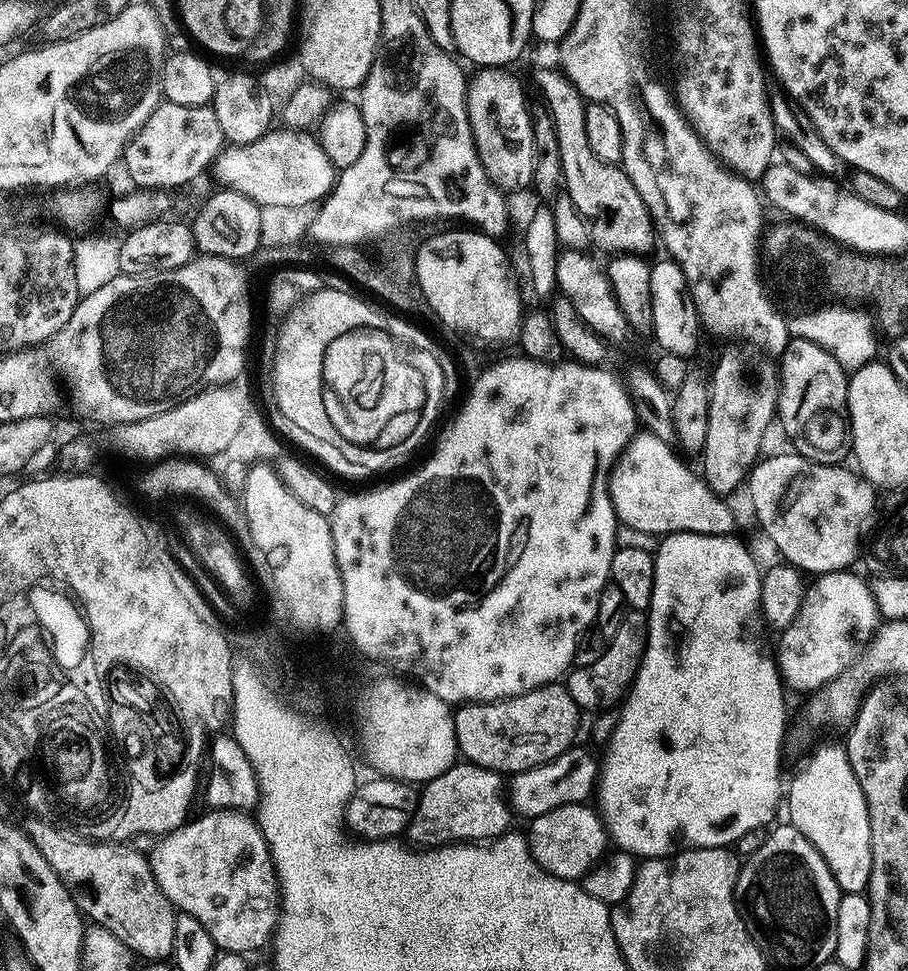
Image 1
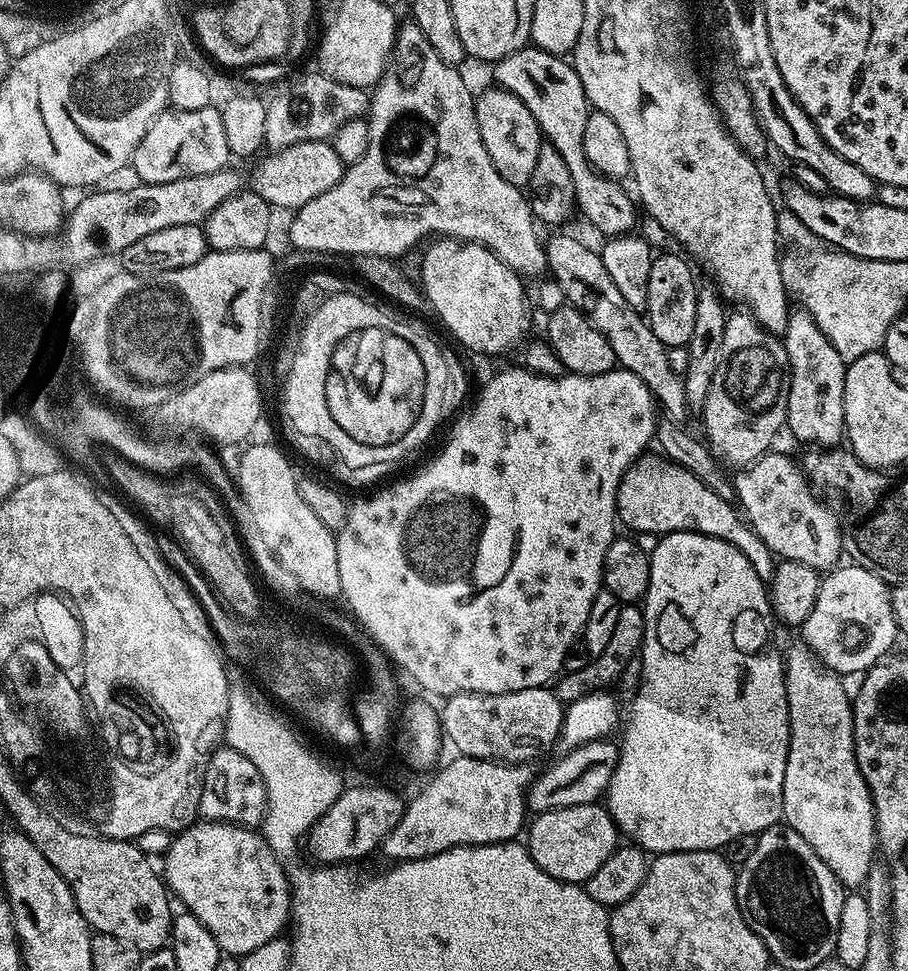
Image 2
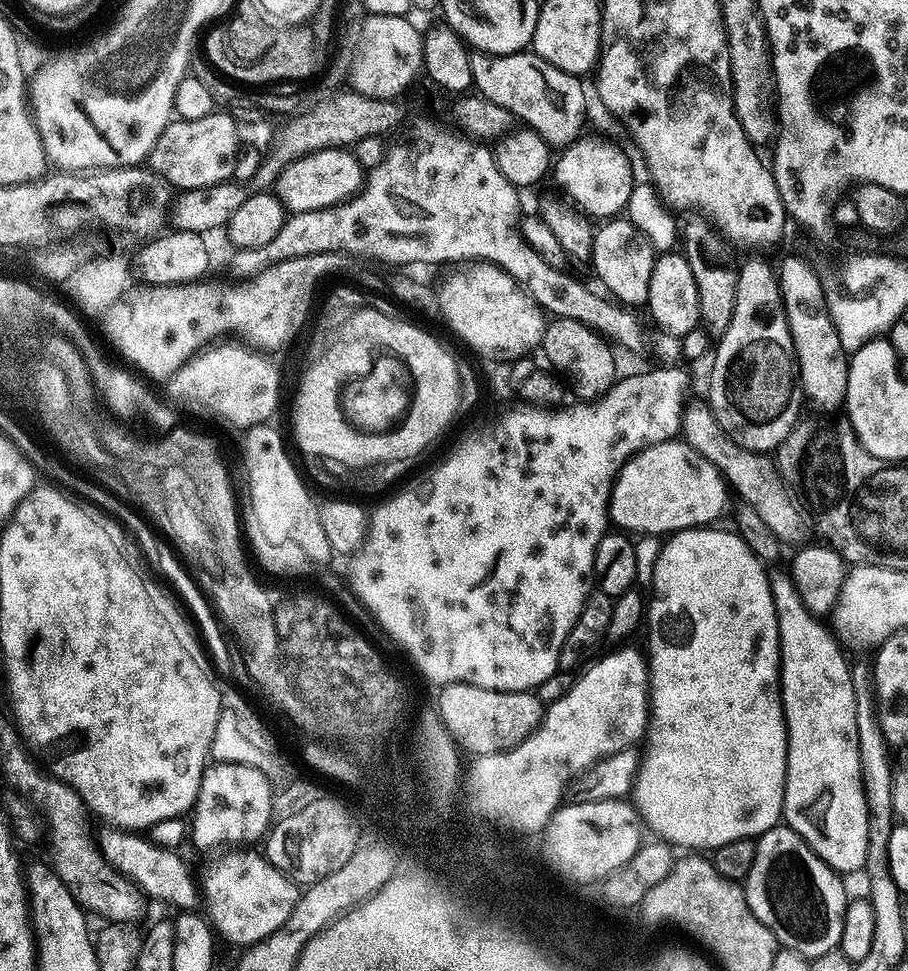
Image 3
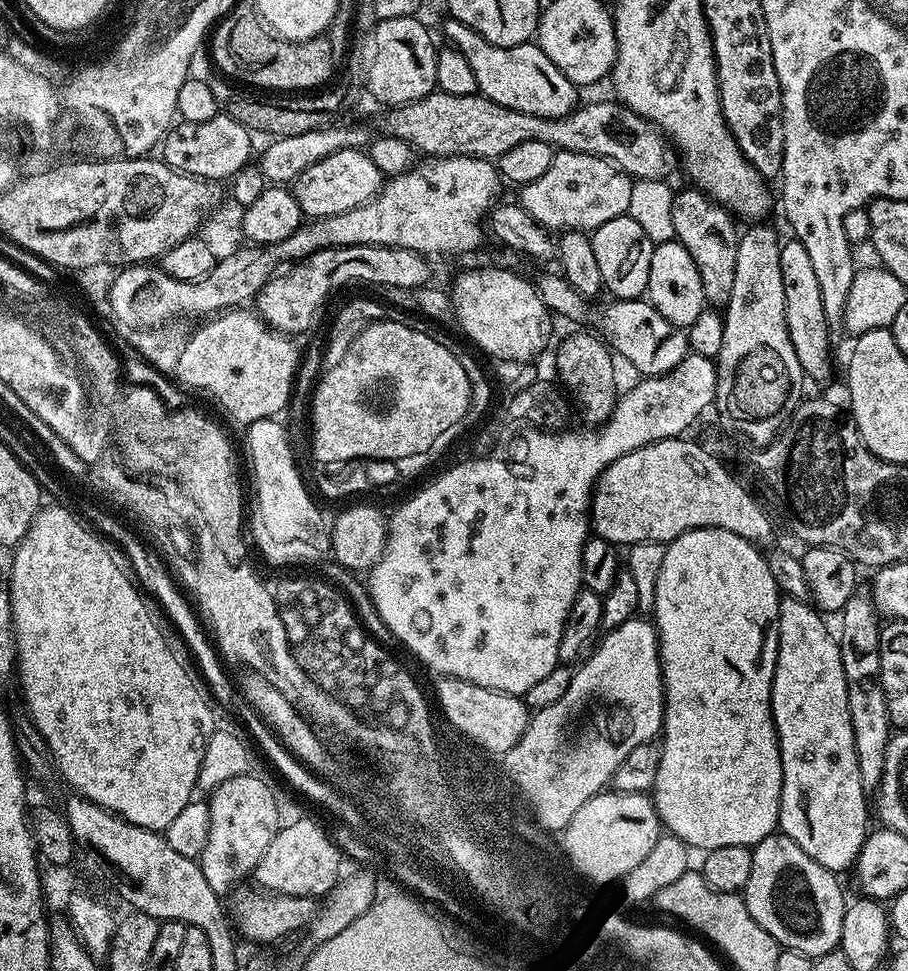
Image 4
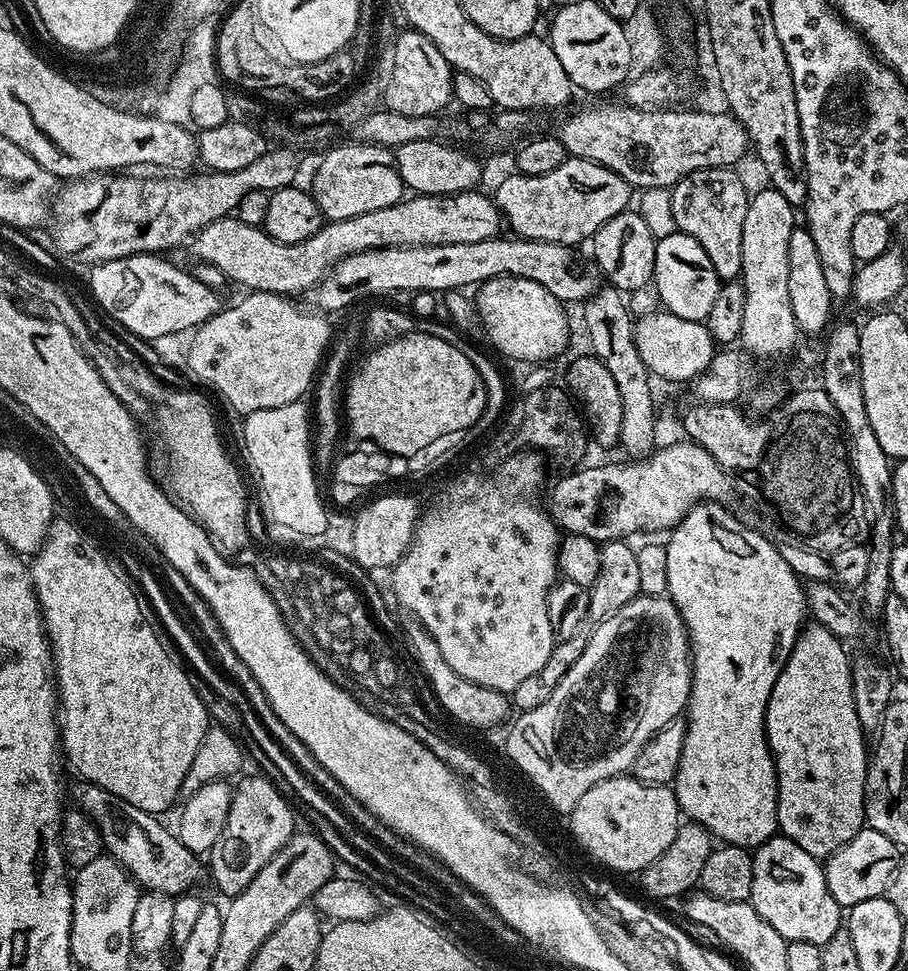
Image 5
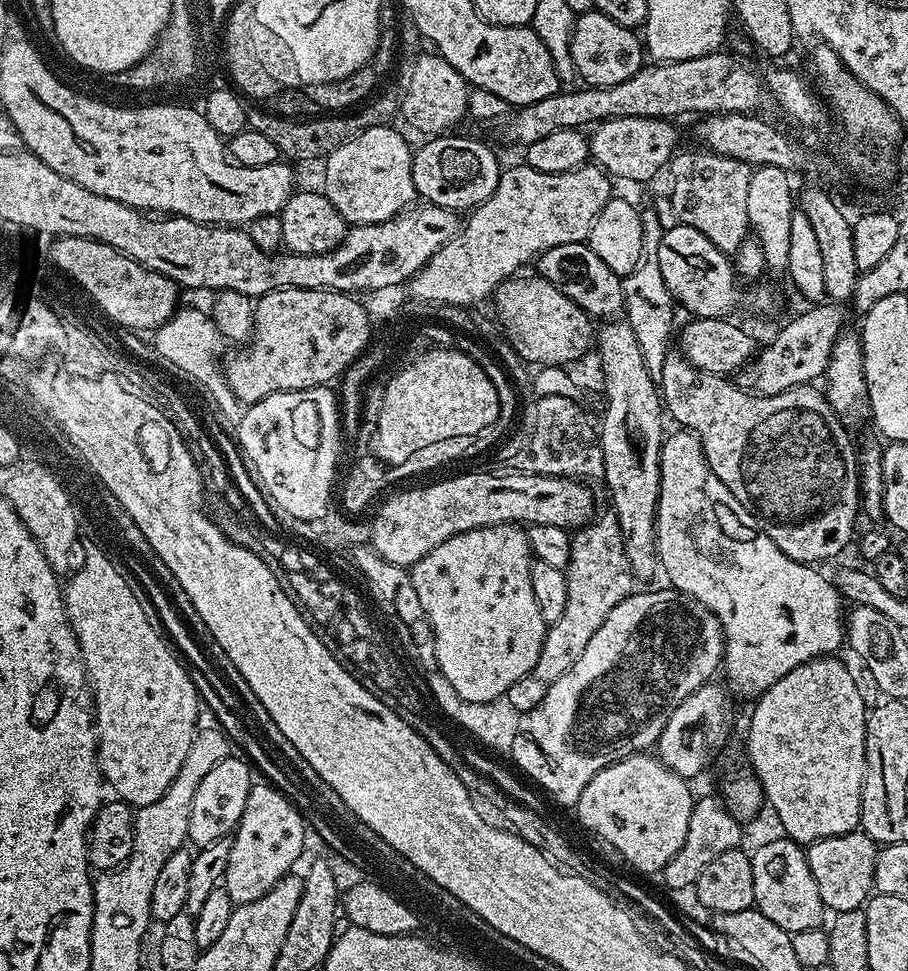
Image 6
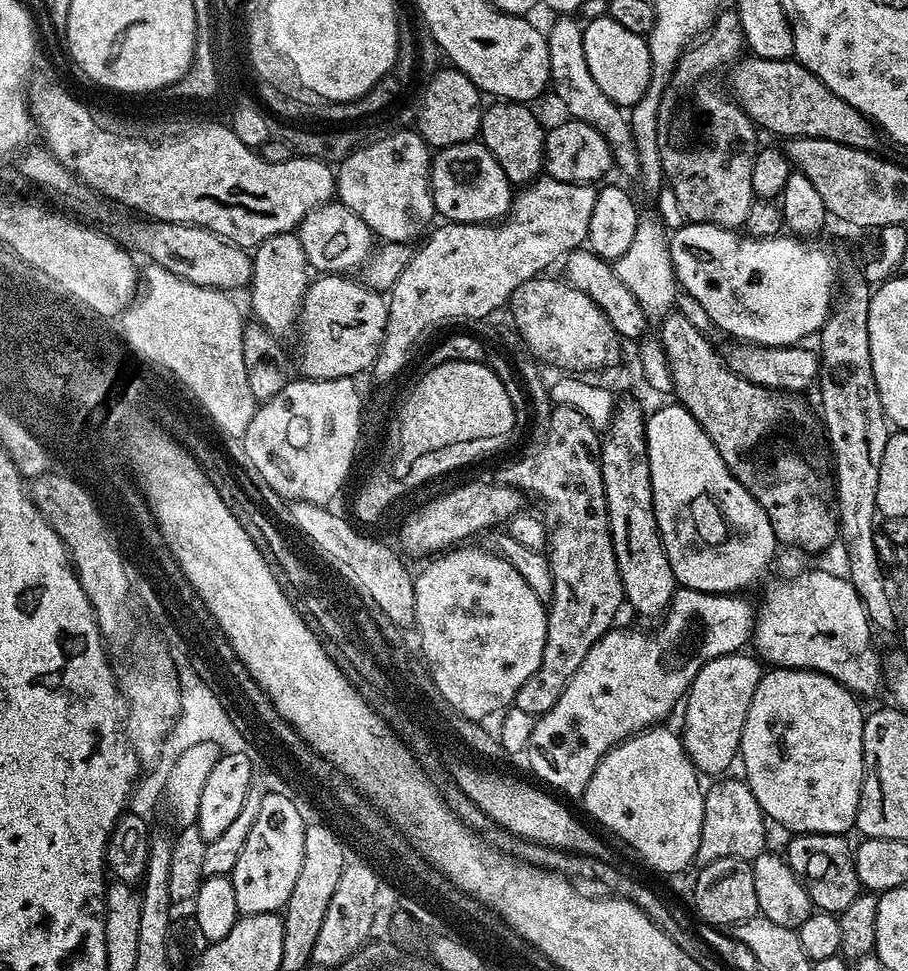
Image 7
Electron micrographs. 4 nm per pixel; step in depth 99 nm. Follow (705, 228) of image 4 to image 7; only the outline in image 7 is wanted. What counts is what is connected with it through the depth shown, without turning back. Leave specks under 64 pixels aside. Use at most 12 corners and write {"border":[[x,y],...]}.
{"border":[[735,10],[679,53],[658,150],[685,221],[740,230],[758,129],[708,77]]}

